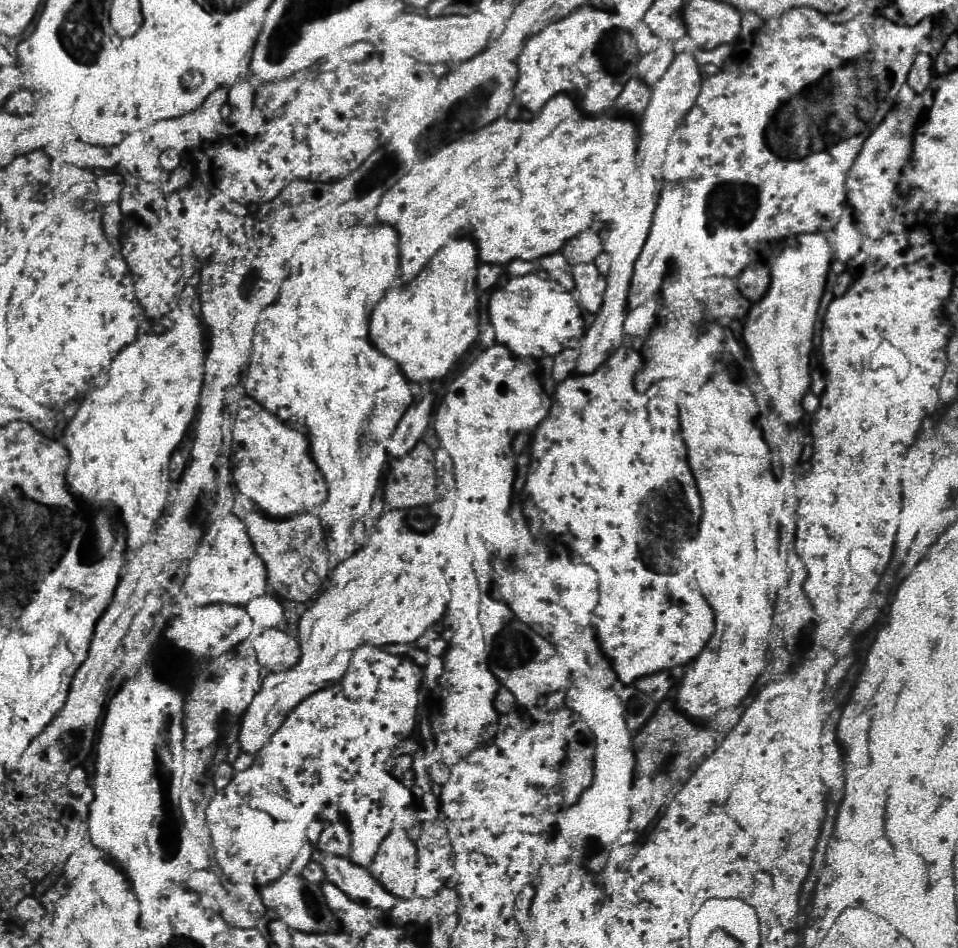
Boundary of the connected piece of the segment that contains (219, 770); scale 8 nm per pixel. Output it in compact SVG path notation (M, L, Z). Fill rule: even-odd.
M224 762L218 764L216 770L212 772L212 786L214 786L214 790L222 790L228 784L230 776L232 776L232 768L228 764L224 764Z

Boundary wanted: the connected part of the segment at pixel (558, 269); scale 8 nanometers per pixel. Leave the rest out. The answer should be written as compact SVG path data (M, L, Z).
M550 252L550 254L544 254L538 258L538 266L542 270L548 272L550 278L556 280L556 276L568 276L568 262L560 256L560 252Z

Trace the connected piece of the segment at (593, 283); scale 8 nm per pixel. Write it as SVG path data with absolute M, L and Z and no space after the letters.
M578 264L572 268L572 294L578 304L596 314L602 306L602 292L606 288L606 278L596 270L594 264Z

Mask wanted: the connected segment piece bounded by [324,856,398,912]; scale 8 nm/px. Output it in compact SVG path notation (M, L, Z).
M328 856L324 862L324 872L326 880L340 888L348 898L370 906L378 908L382 912L388 912L398 898L394 894L386 892L366 868L360 868L352 864L348 858L338 858L338 856Z

